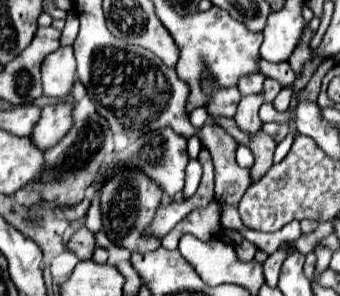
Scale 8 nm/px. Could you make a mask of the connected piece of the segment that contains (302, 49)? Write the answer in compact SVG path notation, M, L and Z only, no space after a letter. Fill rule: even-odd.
M306 22L306 24L304 24L302 40L300 40L300 44L294 48L294 54L292 54L290 60L288 60L290 66L292 66L292 70L294 70L294 74L296 74L296 78L302 76L302 68L304 68L304 64L312 60L312 48L310 48L310 40L312 40L312 36L314 36L314 32L310 30L310 26L308 26L308 22Z

